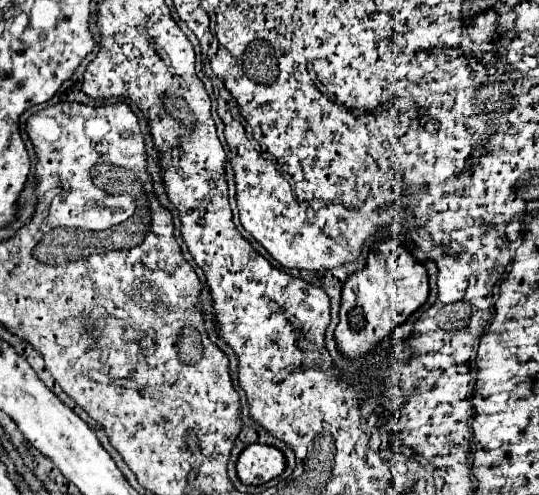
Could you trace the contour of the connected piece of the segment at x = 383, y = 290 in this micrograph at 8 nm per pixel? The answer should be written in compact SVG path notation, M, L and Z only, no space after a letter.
M395 238L381 240L377 254L369 252L367 266L347 278L341 296L339 324L335 328L337 350L347 360L357 360L375 350L375 346L391 336L411 314L415 314L429 296L427 270L419 264Z

